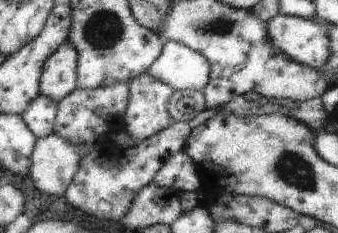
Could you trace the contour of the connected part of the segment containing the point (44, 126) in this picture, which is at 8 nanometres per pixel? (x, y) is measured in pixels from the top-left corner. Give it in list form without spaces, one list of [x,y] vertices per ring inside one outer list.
[[[38,95],[20,115],[35,139],[54,133],[56,103],[45,96]]]

